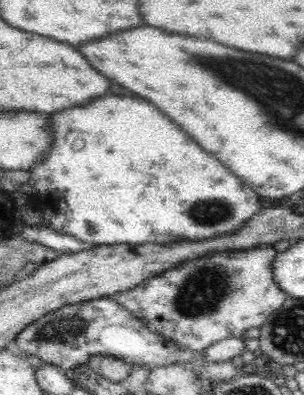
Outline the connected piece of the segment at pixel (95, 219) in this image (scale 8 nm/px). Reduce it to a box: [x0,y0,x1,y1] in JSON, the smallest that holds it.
[27,94,260,245]

